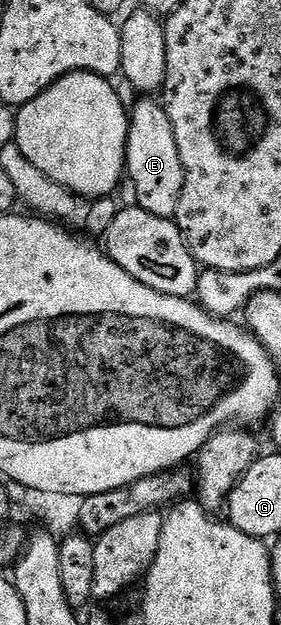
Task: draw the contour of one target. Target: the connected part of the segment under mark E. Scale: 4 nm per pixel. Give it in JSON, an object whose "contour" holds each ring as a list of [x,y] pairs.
{"contour":[[[141,100],[137,107],[132,107],[129,114],[129,135],[125,141],[125,169],[127,178],[133,181],[133,194],[137,197],[136,205],[151,216],[173,220],[177,217],[179,196],[183,190],[183,170],[179,160],[179,152],[175,144],[175,136],[164,105],[157,100]]]}

